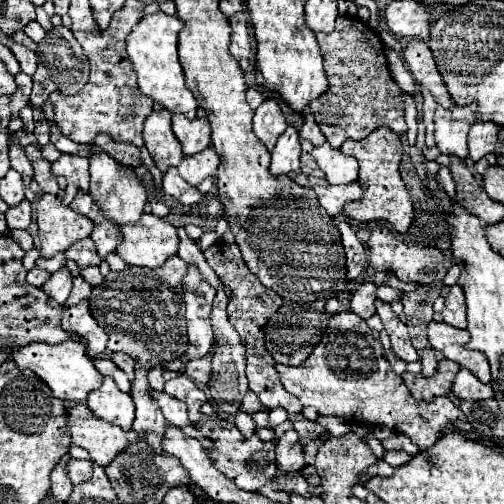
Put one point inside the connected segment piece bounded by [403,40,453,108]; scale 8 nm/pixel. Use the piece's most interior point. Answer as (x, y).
(417, 57)

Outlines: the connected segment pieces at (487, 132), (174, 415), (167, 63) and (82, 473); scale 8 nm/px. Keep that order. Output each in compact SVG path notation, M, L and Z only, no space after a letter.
M477 122L469 132L469 158L473 162L481 160L489 152L495 150L499 128L493 122Z
M151 388L147 392L149 392L151 398L155 398L159 402L159 408L161 408L161 412L163 412L163 416L169 424L185 430L189 436L195 436L197 440L201 438L201 432L195 430L195 426L187 418L187 406L183 402L179 402L177 398L171 398L165 392L157 392L157 390L151 390Z
M163 12L143 16L127 36L127 54L137 72L139 90L151 100L165 106L169 112L183 114L189 120L193 120L197 110L197 100L185 86L185 74L177 58L177 34L181 28L183 22L177 16L167 16Z
M71 458L71 462L67 462L67 474L73 484L81 484L87 478L91 478L91 470L93 470L91 460L73 460Z

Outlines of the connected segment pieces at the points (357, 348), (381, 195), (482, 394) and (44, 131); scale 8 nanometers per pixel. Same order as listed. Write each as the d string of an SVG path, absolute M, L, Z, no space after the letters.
M339 312L329 320L321 342L301 366L275 362L275 370L283 388L289 394L297 396L303 406L313 406L319 416L339 416L345 418L349 424L385 424L391 430L405 434L415 446L421 446L421 450L431 448L441 438L443 428L459 416L459 408L447 396L441 396L432 402L415 400L403 384L403 378L391 370L391 364L387 362L383 346L379 342L379 332L369 328L367 322L353 312Z
M383 126L383 128L373 130L363 140L343 142L343 146L339 150L347 156L353 156L359 162L359 186L363 188L363 198L355 200L355 202L347 202L343 212L355 222L385 220L399 234L405 234L413 220L413 206L411 206L411 196L399 174L399 162L401 162L401 154L403 154L399 136Z
M461 368L459 374L455 376L453 390L451 390L451 396L459 398L459 400L487 400L487 398L493 398L493 394L495 392L493 392L493 388L489 384L479 382L465 368Z
M33 108L33 118L35 118L35 132L33 134L37 136L37 142L41 146L49 144L49 124L47 124L47 120L43 116L43 110L41 108Z

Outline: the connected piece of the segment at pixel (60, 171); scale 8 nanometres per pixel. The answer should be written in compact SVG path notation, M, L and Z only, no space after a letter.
M61 154L61 158L53 164L53 174L63 176L67 180L63 196L63 202L67 206L81 190L89 190L89 158Z

